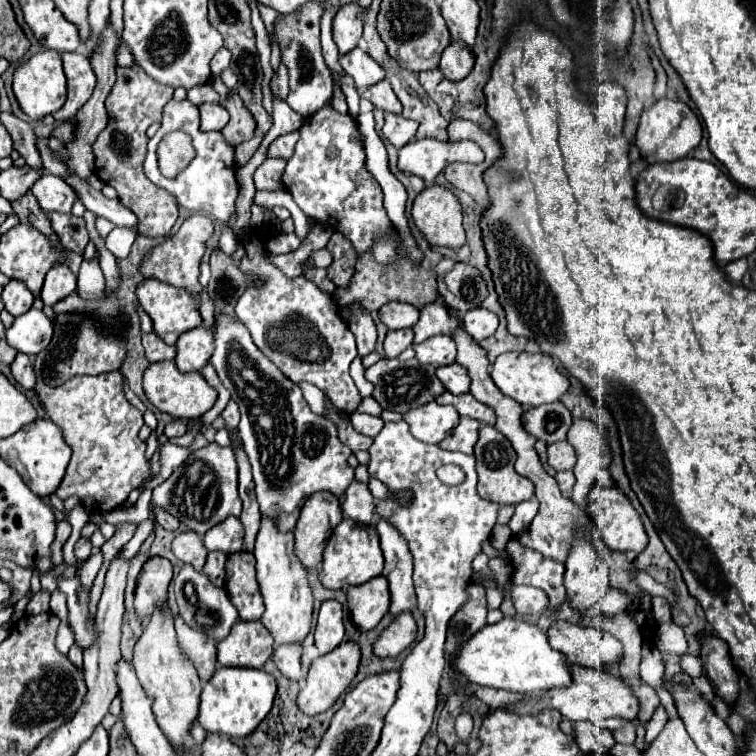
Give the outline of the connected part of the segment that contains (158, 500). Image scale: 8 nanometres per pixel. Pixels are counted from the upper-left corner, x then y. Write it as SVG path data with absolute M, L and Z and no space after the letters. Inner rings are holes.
M213 442L195 450L185 466L177 468L161 486L153 490L153 504L155 508L165 506L175 518L197 534L205 534L227 516L239 516L241 498L237 492L237 462L233 448L223 448Z

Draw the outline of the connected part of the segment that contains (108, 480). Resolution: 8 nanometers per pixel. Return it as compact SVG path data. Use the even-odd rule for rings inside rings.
M115 370L97 376L73 376L57 388L39 380L33 388L43 402L47 416L61 428L65 442L73 450L65 478L55 494L61 500L77 496L87 512L99 516L119 508L129 492L149 474L145 444L137 436L143 426L143 416L127 402L121 384L123 376Z

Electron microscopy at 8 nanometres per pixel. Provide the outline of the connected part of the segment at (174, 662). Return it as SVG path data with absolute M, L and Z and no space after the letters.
M165 602L157 604L157 610L153 612L151 620L143 626L143 636L135 644L133 652L133 668L141 686L145 688L145 694L153 698L153 714L165 738L175 746L187 748L185 736L191 732L193 722L199 716L201 680L193 664L185 656L181 656L173 628L173 614Z

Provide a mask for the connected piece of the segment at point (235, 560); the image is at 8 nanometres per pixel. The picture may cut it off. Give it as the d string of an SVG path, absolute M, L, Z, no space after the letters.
M247 550L227 556L225 590L233 606L239 610L239 618L245 622L259 620L264 612L264 603L259 585L255 580L255 560Z

